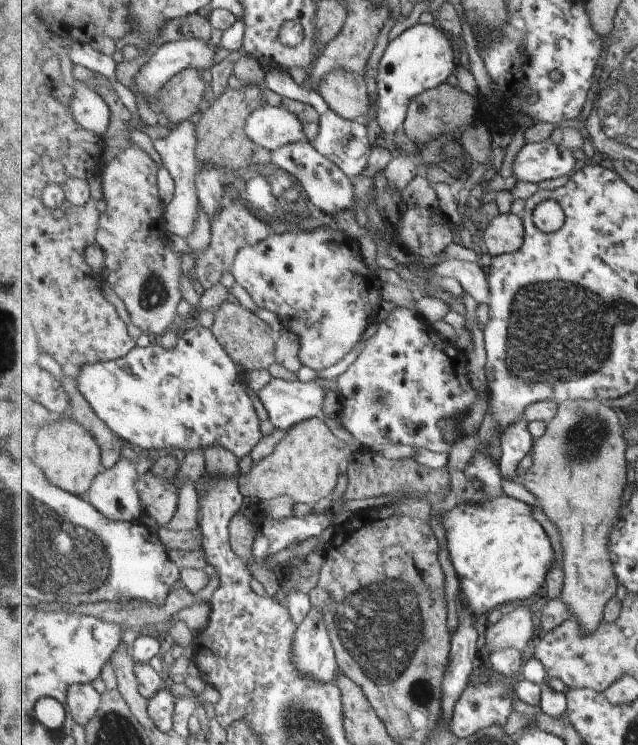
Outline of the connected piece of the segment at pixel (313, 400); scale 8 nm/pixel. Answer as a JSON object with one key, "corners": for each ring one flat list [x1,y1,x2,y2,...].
{"corners":[[273,379,258,393,275,428,289,431,293,426,323,414,325,390,315,382,287,382]]}

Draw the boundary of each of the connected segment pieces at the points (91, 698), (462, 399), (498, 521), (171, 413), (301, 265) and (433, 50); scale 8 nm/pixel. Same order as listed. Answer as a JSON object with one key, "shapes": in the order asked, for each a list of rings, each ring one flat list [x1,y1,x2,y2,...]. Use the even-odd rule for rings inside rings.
{"shapes":[[[73,684,67,690,67,708,61,710,61,715,68,716,79,726,87,726,101,708,102,694,99,694,91,684]],[[402,307,395,308,388,315,385,321,380,323,377,334,375,334,375,336,367,342,364,351,361,352,361,356,357,358,357,361,349,368,349,370,347,370,344,374,341,374,341,376,335,380,337,385,338,401,342,408,338,414,340,424,355,439,360,441,361,444,370,448,386,444,407,444,417,448,425,448,437,453,447,452,449,454,449,450,453,448,455,442,447,442,447,440,445,440,445,434,443,434,443,430,441,430,441,422,443,422,443,418,453,418,453,420,455,420,454,416,461,412,475,413,475,411,471,412,471,409,469,408,475,404,478,392,475,388,473,388,473,386,471,386,469,376,461,378,461,374,459,374,459,370,461,370,459,366,465,366,465,362,470,362,470,358,465,358,465,354,463,354,463,352,459,352,455,346,451,346,448,340,443,342,443,340,441,340,441,338,433,332,433,328,431,328,431,330,425,330,425,326,427,326,427,324,425,324,425,322,421,322,421,320,417,320,417,316,415,316,411,310]],[[502,495,498,498,487,498,473,504,457,503,448,512,442,512,439,517,443,530,446,531,445,544,449,560,456,572,459,582,458,602,469,604,473,614,491,613,510,601,523,601,537,596,545,585,547,574,553,568,555,556,551,548,551,540,539,520,533,516,533,508,525,502]],[[198,326,186,330,184,335,179,338,177,344,171,349,163,348,159,343,150,344,146,348,141,346,131,350,130,354,123,356,122,358,110,361,85,364,80,373,77,376,77,382,79,382,79,391,85,396,85,399,91,404,93,411,113,430,113,432,122,440,127,441,129,444,139,447,142,450,179,450,190,452,201,450,203,453,211,446,225,446,227,450,231,450,238,459,243,456,251,455,251,452,255,449,255,446,261,442,263,438,262,432,262,420,259,420,257,410,255,410,255,404,247,392,247,379,241,374,239,366,235,363,235,360,230,356,229,352,218,342,210,328,205,326]],[[333,224,331,226,321,226,311,232,295,232,295,234,272,234,268,238,265,238,264,242,257,244,256,246,247,246,239,250,239,254,235,256,235,262,233,262,232,276,236,279,238,284,241,284,245,288,248,294,251,294,255,303,261,309,266,309,275,313,286,331,295,332,300,339,301,352,299,352,299,358,303,362,304,366,313,368,314,370,325,370,335,364,338,364,355,346,359,343,359,340,363,337,365,330,377,319,377,314,381,310,382,300,382,288,385,286,383,282,375,274,375,270,371,270,370,266,367,266,361,255,359,254,360,242,357,239,345,235,338,230]],[[435,22,429,24,417,24,403,31,397,38,388,42,384,51,384,55,379,62,379,67,376,76,377,83,377,112,376,121,379,127,386,134,395,134,402,129,405,116,407,116,407,106,409,100,415,98,419,94,424,94,429,90,433,90,440,85,446,84,451,74,455,74,457,69,457,54,452,38]]]}

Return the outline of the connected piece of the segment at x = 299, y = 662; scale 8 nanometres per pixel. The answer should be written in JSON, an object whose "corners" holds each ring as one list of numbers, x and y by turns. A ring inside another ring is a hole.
{"corners":[[313,607,299,624,293,640,293,654,295,666,303,676,315,676,325,684,337,677,337,658,321,608]]}

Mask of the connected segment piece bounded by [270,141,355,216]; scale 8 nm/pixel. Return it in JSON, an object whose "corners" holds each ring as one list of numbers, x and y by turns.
{"corners":[[311,141,291,142,287,146,270,152,272,163,297,179,301,189,321,211,334,215,343,210,351,210,354,205,353,178,349,177,335,162,323,156]]}

